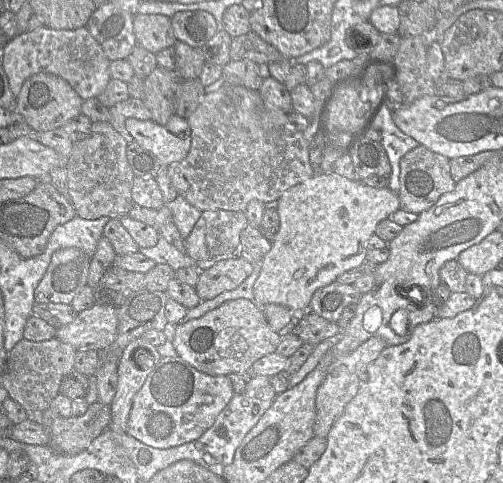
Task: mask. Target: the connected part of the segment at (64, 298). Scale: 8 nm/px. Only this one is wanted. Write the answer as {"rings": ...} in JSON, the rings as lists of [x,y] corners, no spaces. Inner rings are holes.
{"rings":[[[77,248],[59,249],[35,289],[36,303],[69,304],[87,284],[89,256]]]}

